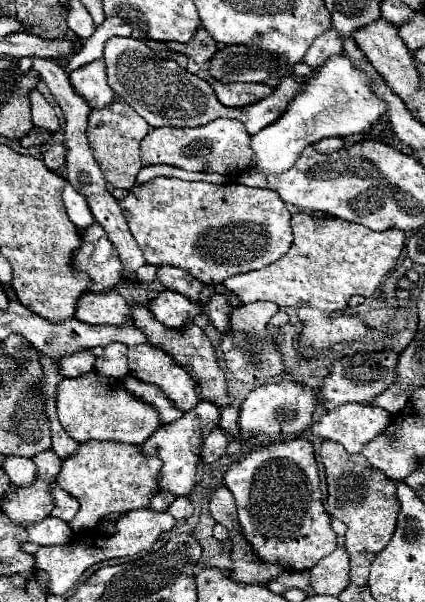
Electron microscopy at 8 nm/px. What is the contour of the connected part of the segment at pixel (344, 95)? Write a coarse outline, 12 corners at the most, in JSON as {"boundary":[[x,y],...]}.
{"boundary":[[328,58],[252,136],[248,174],[282,174],[308,144],[384,114],[368,78]]}

